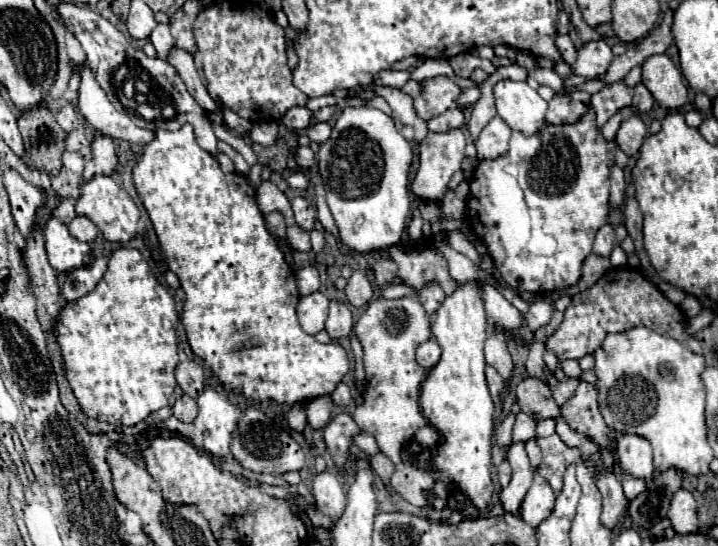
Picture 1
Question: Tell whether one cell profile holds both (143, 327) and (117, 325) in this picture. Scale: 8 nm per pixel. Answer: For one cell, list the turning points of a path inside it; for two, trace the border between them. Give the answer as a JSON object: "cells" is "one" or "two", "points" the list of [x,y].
{"cells":"one","points":[[130,331]]}

